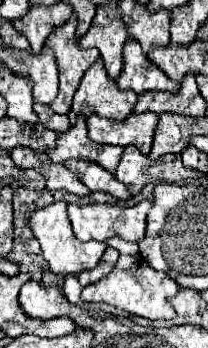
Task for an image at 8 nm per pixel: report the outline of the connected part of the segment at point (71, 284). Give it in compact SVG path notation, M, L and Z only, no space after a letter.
M67 276L65 278L65 286L63 286L63 294L65 294L65 298L71 302L71 304L75 304L75 306L79 306L85 309L93 309L94 304L85 304L79 300L79 294L81 294L81 284L79 284L79 280L77 280L77 276Z

